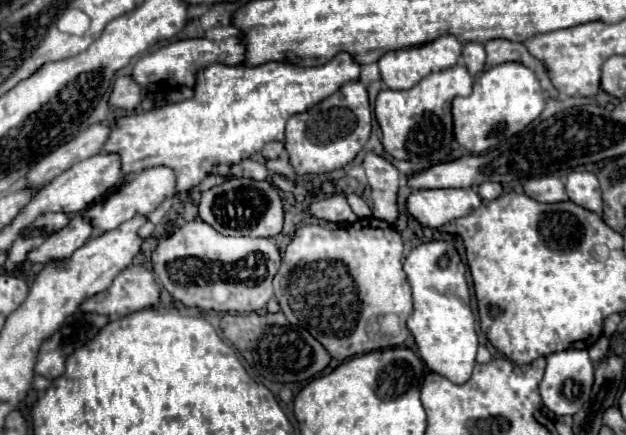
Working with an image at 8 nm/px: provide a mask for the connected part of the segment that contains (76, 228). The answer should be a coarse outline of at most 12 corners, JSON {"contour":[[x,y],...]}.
{"contour":[[82,213],[50,235],[28,261],[68,259],[92,235]]}

